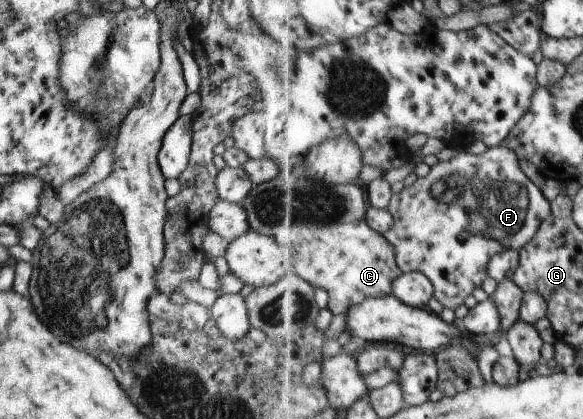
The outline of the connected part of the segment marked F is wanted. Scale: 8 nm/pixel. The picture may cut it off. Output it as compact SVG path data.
M505 143L492 148L483 148L482 152L476 155L463 151L449 161L438 162L430 168L430 172L426 176L418 177L412 186L408 186L399 193L393 194L388 210L391 215L394 215L395 223L385 236L394 245L397 263L404 273L418 271L427 275L433 281L434 298L444 307L448 307L453 311L457 307L461 307L464 303L463 301L467 299L468 295L471 295L473 289L481 287L483 279L489 276L489 261L506 249L520 250L525 247L537 235L544 221L552 214L551 202L547 201L543 191L523 173L519 160L517 153L513 149L509 149Z

